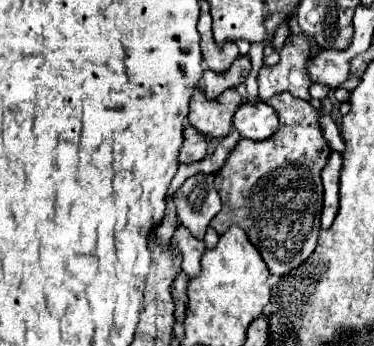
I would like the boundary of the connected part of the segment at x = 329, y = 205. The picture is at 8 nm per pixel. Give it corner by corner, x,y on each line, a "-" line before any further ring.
332,152
328,156
328,164
322,170
322,184
324,184
324,212
322,212
322,228
330,228
338,208
338,186
340,186
340,170
342,170
342,154

